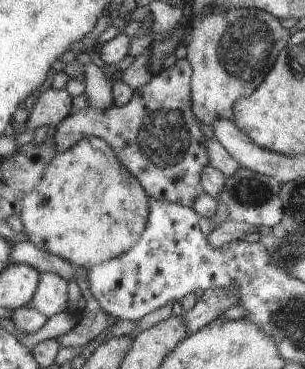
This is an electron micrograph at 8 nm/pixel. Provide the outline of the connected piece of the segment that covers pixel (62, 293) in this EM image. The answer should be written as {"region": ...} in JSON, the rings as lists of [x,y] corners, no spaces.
{"region":[[[40,273],[40,280],[38,284],[38,288],[34,292],[34,296],[31,299],[33,302],[33,309],[40,312],[43,316],[45,316],[46,320],[51,318],[53,314],[57,314],[57,312],[66,312],[69,314],[69,318],[71,314],[67,311],[67,285],[66,280],[63,280],[60,276],[51,274],[51,273]]]}

